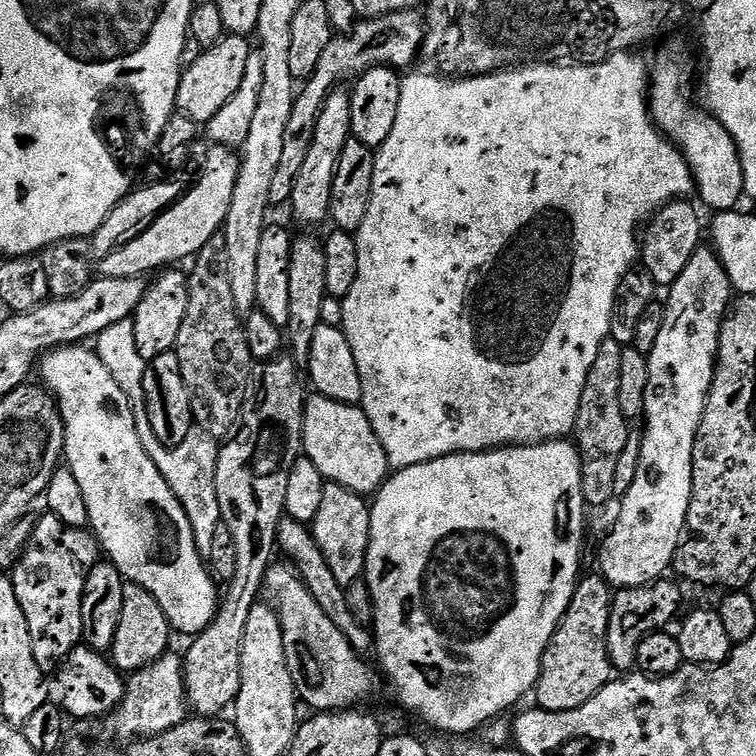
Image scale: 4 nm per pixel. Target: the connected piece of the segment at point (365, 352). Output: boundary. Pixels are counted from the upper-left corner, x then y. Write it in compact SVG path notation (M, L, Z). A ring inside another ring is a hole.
M619 52L608 56L598 64L579 66L565 66L560 62L529 62L523 66L489 72L486 76L445 78L440 74L431 76L428 72L416 71L409 71L401 79L402 98L398 98L398 119L394 121L394 130L390 130L390 138L386 138L386 142L382 142L382 146L375 149L376 161L370 206L366 210L366 218L362 218L362 226L354 233L358 246L358 278L350 289L350 294L346 294L342 301L344 306L342 327L350 342L350 350L354 350L354 362L362 378L362 407L374 434L378 434L378 442L382 442L382 450L386 450L386 458L393 469L418 466L422 462L430 462L434 458L459 452L488 452L491 448L542 444L545 440L571 437L576 431L582 390L586 390L586 374L590 374L590 366L594 366L594 358L598 358L598 349L604 340L609 339L612 330L614 298L618 294L618 286L622 278L626 278L626 274L637 267L642 256L642 240L638 233L664 205L671 204L677 198L691 197L694 192L692 172L684 160L684 155L653 121L648 98L649 65L647 68L632 52Z

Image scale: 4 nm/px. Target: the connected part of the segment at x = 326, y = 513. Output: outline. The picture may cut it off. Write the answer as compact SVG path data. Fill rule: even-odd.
M325 483L322 490L322 506L318 509L318 518L310 525L314 542L322 550L330 574L345 588L364 576L364 567L370 546L370 518L372 510L369 501L356 492L346 490L346 486Z

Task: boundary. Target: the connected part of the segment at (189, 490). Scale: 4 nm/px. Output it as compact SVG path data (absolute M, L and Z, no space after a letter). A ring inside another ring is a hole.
M132 319L114 322L114 326L106 326L102 334L95 337L94 351L100 360L114 374L114 382L122 386L122 394L130 402L134 410L134 426L138 426L138 438L142 438L142 446L146 454L158 466L162 478L170 486L182 502L182 510L186 510L186 518L190 518L190 526L194 530L196 545L201 554L206 554L210 550L210 545L214 542L214 530L222 522L220 519L220 507L218 506L218 486L216 485L216 471L218 470L218 454L221 445L213 440L211 436L203 434L193 434L186 438L178 446L168 448L154 434L150 426L148 417L148 407L144 404L144 375L148 369L148 361L138 354L138 342L134 342L134 322Z

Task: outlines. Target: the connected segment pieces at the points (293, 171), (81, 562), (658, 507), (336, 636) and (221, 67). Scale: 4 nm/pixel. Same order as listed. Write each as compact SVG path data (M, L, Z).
M419 11L395 12L375 18L364 18L349 30L345 36L333 35L330 46L322 53L318 61L318 70L309 80L303 81L297 91L296 100L292 103L290 119L286 121L286 134L282 137L282 158L278 162L278 174L270 185L270 205L287 205L292 198L294 178L302 171L306 163L306 154L310 154L310 142L314 138L314 126L326 98L343 80L351 81L361 76L366 70L387 66L397 70L408 70L413 67L416 55L421 55L424 47L425 21Z
M45 514L32 525L28 544L10 572L18 606L26 614L30 626L30 646L34 646L34 662L46 674L57 671L58 665L76 648L81 647L82 590L90 570L101 559L102 549L91 531L71 528L53 514Z
M708 246L697 248L690 262L686 262L686 270L682 270L682 274L670 285L667 292L662 331L658 333L658 342L654 342L654 350L647 353L650 382L646 386L638 474L634 474L630 490L622 493L621 500L624 501L620 504L620 513L612 524L612 533L605 538L604 545L600 548L599 575L616 590L652 584L661 579L667 573L664 571L667 568L669 571L677 559L682 543L680 535L685 535L686 532L692 497L692 459L696 432L700 429L708 405L712 379L716 377L716 356L720 353L720 326L724 317L729 315L730 305L734 300L730 278L715 251Z
M287 562L273 563L264 578L262 596L280 622L280 633L282 642L286 646L290 674L296 684L299 699L303 703L309 704L320 712L348 710L359 705L356 704L359 700L364 700L371 694L372 676L368 673L367 666L360 661L363 659L350 646L350 642L342 634L342 630L338 630L338 626L334 626L334 622L330 622L330 618L326 618L326 614L322 614L322 606L318 606L318 602L314 602L314 594L310 594L310 590L306 590L304 579L296 573L296 569L291 564Z
M225 35L213 48L205 48L200 53L194 66L183 69L180 74L180 85L176 91L176 112L189 116L198 126L206 126L226 101L238 91L238 85L246 74L246 62L254 51L253 45L242 36Z

